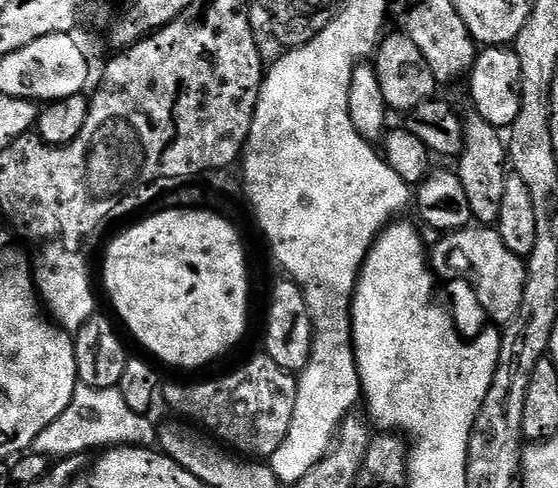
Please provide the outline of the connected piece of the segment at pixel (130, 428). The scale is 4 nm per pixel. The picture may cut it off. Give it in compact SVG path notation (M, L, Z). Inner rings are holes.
M79 384L72 394L72 402L64 406L64 414L56 422L48 422L36 434L32 451L47 458L90 454L93 448L106 450L111 446L150 446L158 439L158 428L147 413L136 413L124 402L119 387L93 388Z

